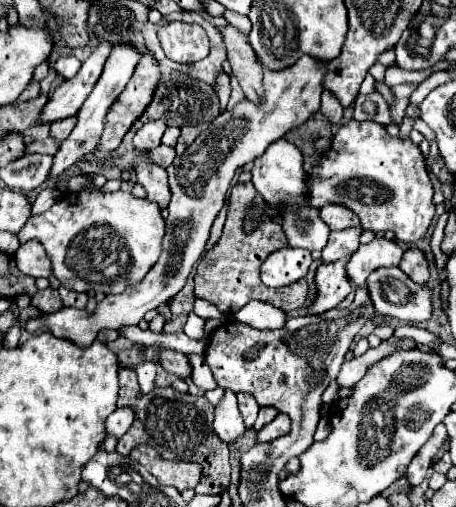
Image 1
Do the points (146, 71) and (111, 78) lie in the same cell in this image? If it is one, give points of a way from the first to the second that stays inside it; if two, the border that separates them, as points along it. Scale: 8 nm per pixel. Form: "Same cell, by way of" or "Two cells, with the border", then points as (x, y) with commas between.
Two cells, with the border (97, 151), (99, 140), (102, 138), (103, 128), (106, 124), (107, 112), (132, 78), (140, 62), (141, 55)

